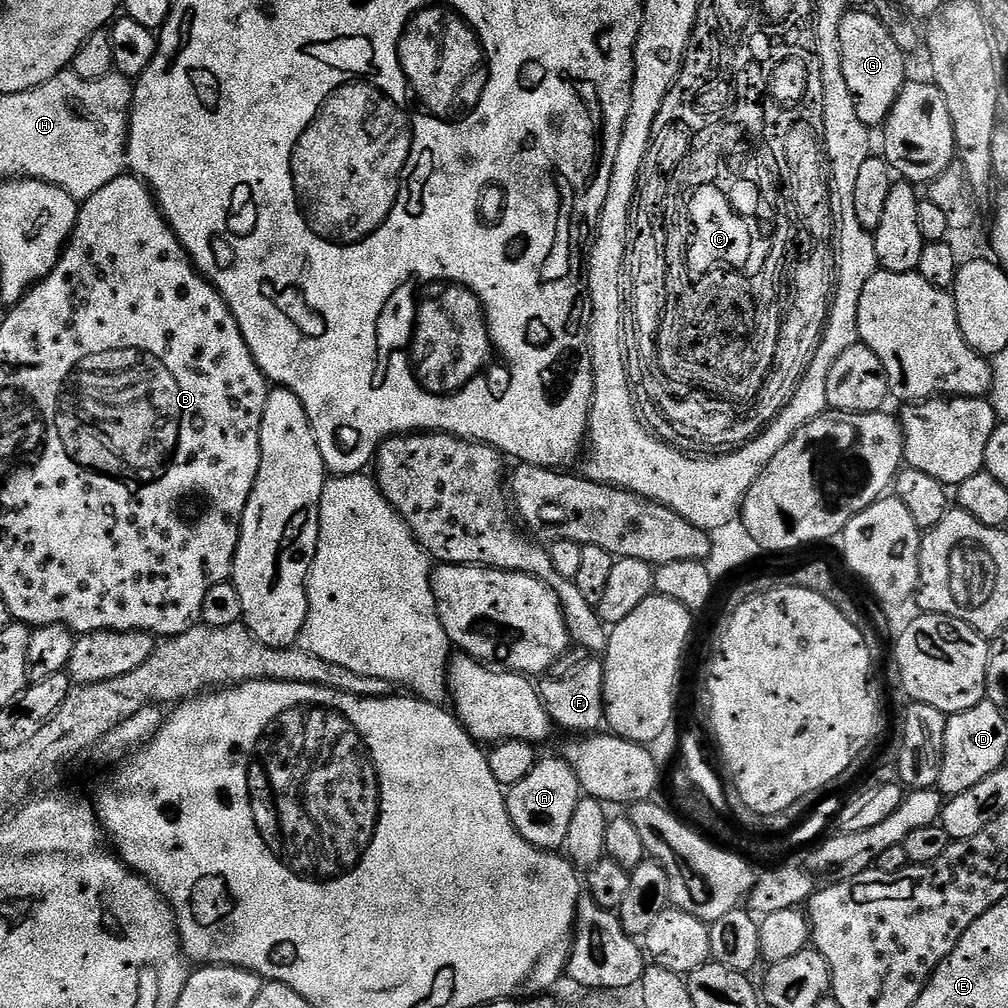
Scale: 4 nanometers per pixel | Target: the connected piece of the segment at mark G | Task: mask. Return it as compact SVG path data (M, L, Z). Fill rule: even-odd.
M845 12L838 26L838 42L842 54L842 74L846 74L846 86L850 86L850 94L854 94L858 118L862 118L862 122L869 126L880 126L888 119L898 94L904 89L906 54L898 42L894 42L890 30L879 16L868 12Z

